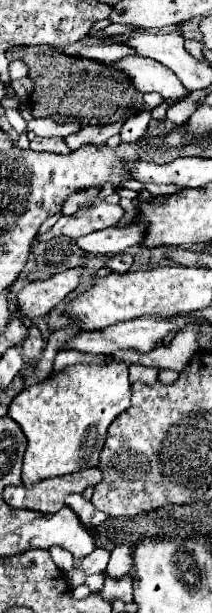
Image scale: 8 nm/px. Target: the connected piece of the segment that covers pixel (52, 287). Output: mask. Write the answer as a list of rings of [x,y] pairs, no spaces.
[[[73,267],[73,269],[53,275],[49,279],[31,281],[17,293],[19,307],[27,313],[29,319],[49,313],[79,285],[83,271],[85,271],[83,267]]]

